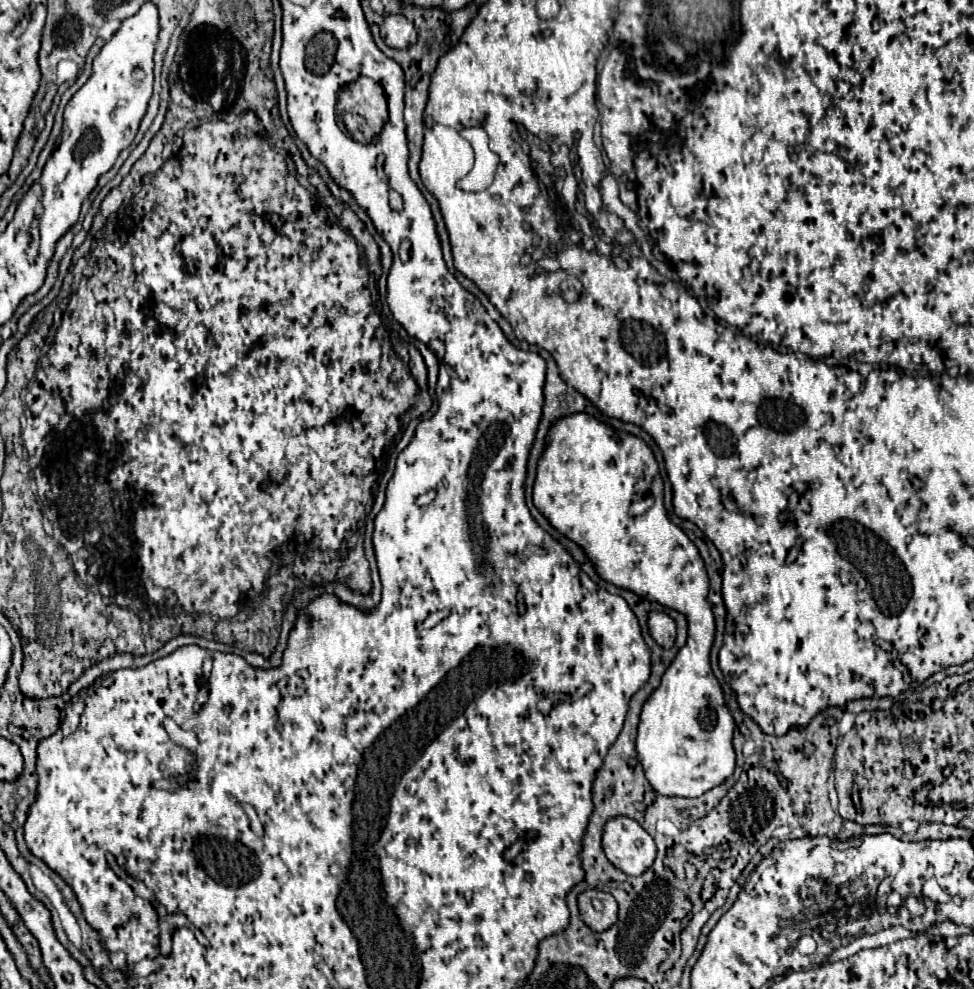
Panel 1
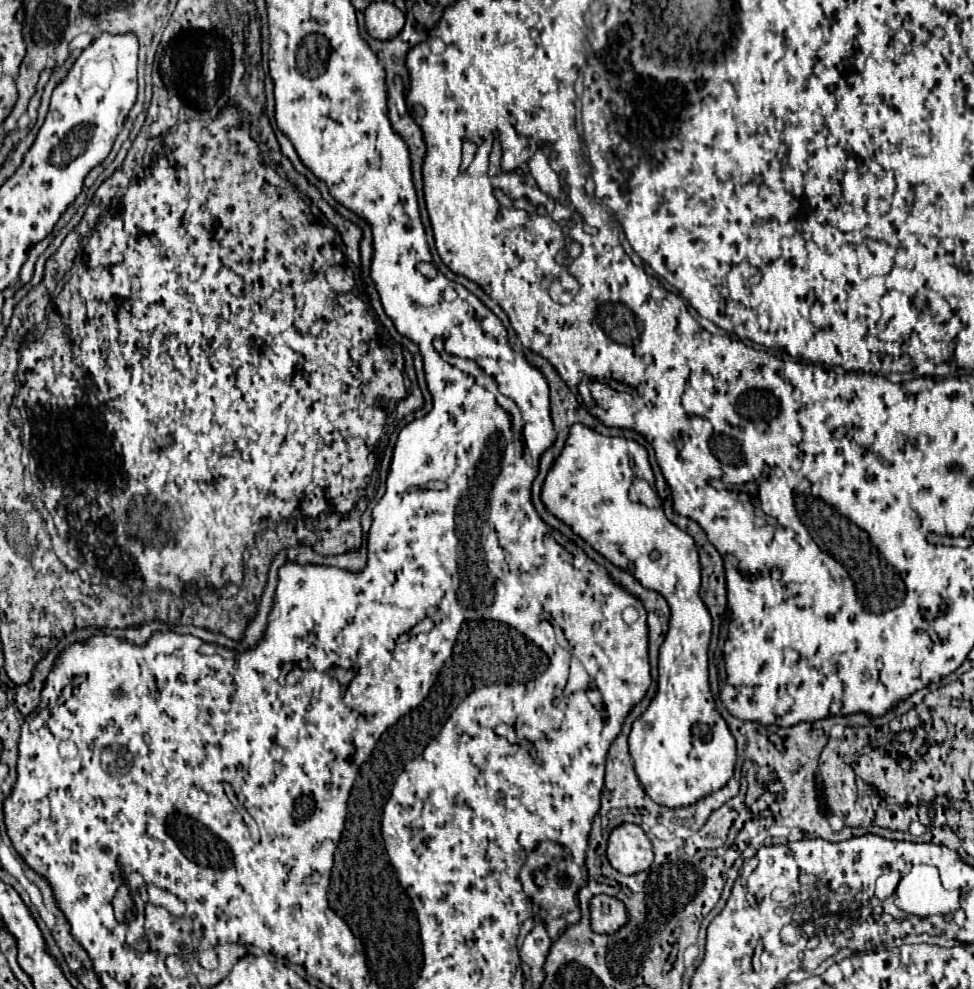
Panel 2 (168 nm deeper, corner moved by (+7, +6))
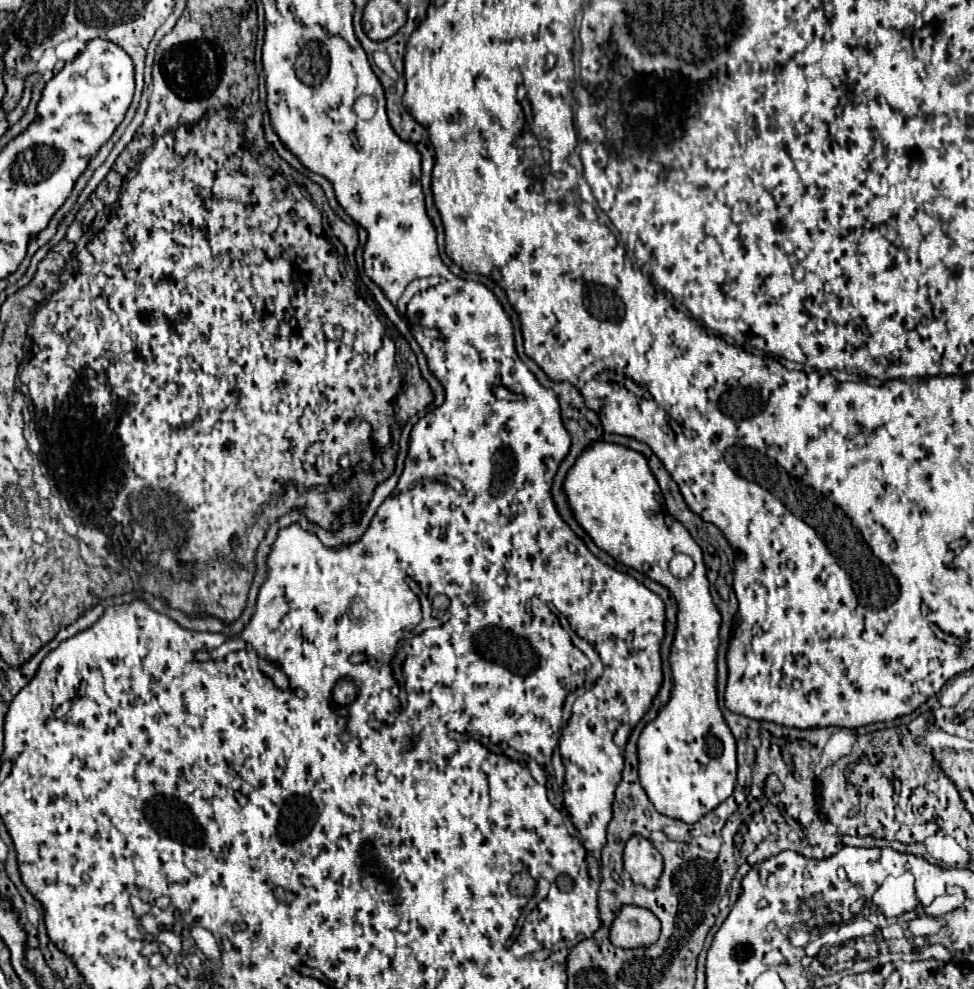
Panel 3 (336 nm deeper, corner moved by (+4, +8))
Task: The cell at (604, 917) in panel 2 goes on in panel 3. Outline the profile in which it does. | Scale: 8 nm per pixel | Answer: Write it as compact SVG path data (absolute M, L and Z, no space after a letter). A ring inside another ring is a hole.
M624 906L616 916L610 940L618 948L648 948L660 936L660 920L646 908Z

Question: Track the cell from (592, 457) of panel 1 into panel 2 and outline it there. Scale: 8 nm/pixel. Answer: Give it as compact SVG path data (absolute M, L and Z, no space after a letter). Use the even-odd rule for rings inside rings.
M575 422L569 428L567 442L553 462L543 488L541 500L549 514L567 524L575 534L579 534L591 548L595 548L601 556L605 556L617 568L635 576L641 586L659 592L671 608L671 622L665 642L659 650L659 680L657 694L653 696L649 708L633 722L629 734L629 752L635 764L635 772L645 788L645 792L653 798L653 802L679 808L701 800L705 794L711 794L727 784L733 776L735 764L735 738L731 736L727 722L715 710L715 700L709 688L707 678L707 650L711 638L711 616L699 598L701 584L701 566L699 554L693 538L679 530L673 522L669 522L663 514L663 508L647 508L629 502L627 490L629 480L639 477L654 483L654 474L647 458L647 450L635 442L621 436L603 436L593 428L587 428L581 422Z

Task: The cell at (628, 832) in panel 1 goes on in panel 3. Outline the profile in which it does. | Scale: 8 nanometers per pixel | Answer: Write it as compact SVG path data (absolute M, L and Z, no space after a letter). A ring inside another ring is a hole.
M632 836L624 848L624 870L636 884L656 888L658 878L664 870L664 860L646 838Z

